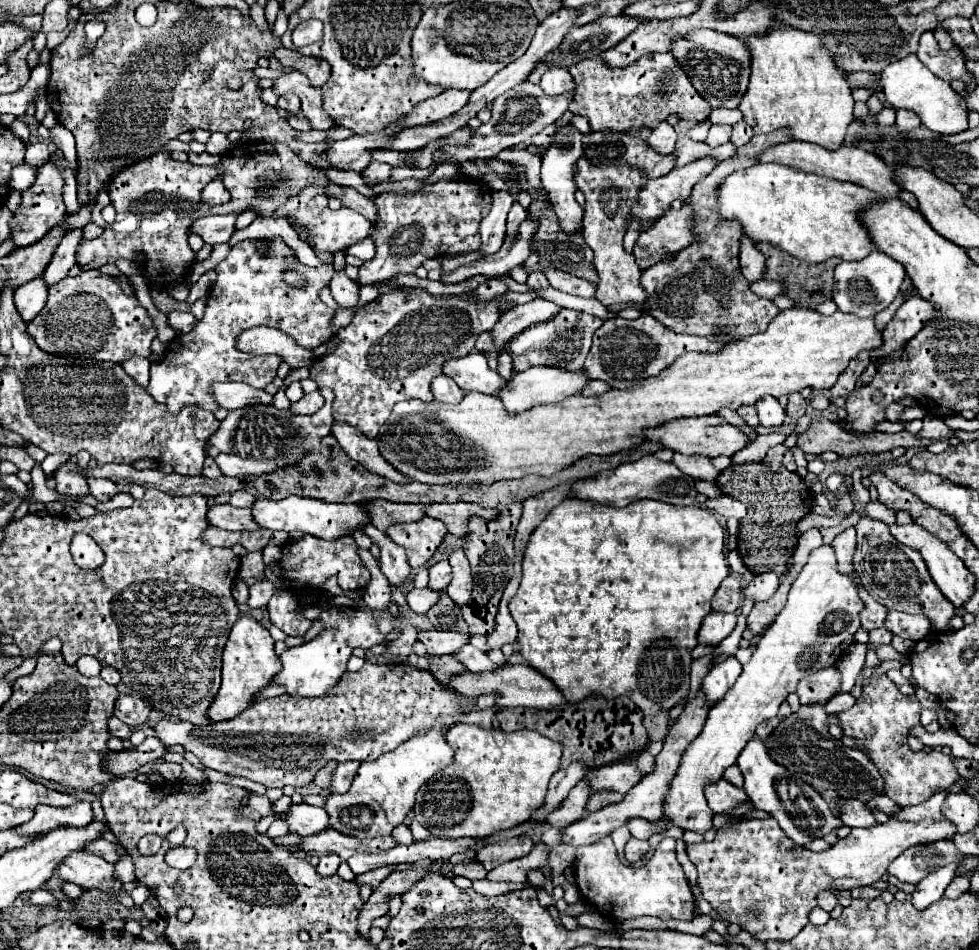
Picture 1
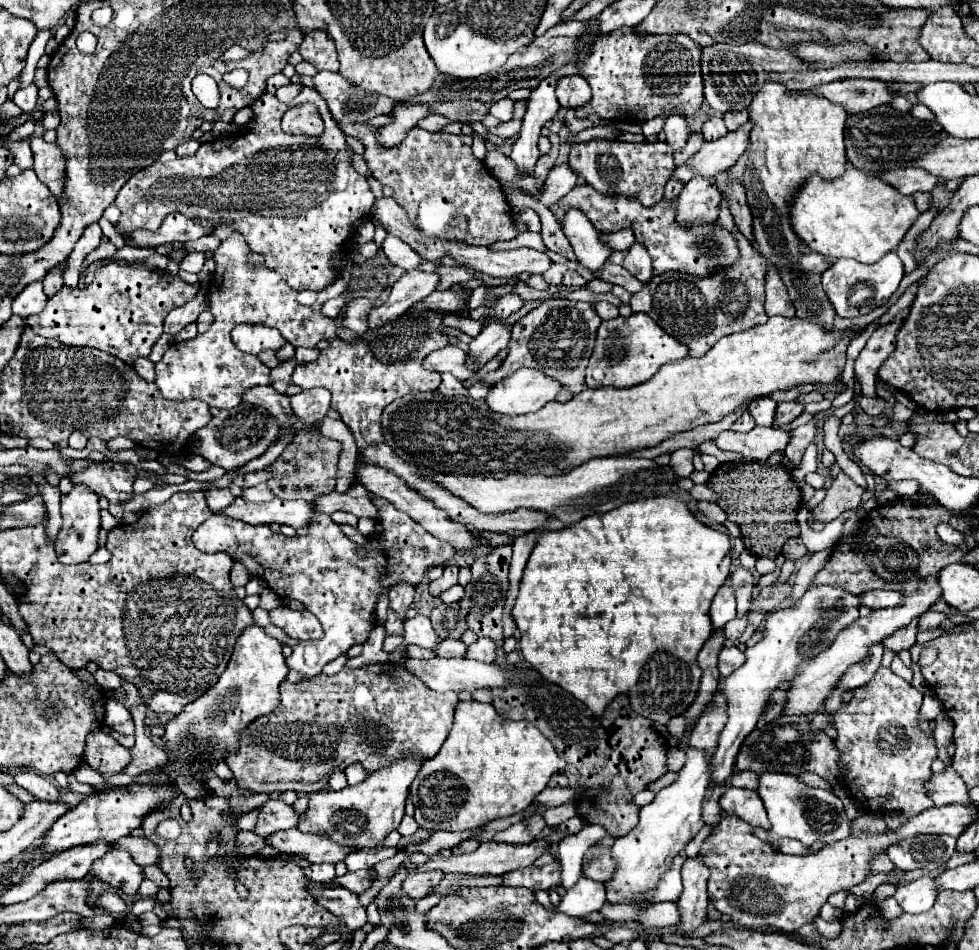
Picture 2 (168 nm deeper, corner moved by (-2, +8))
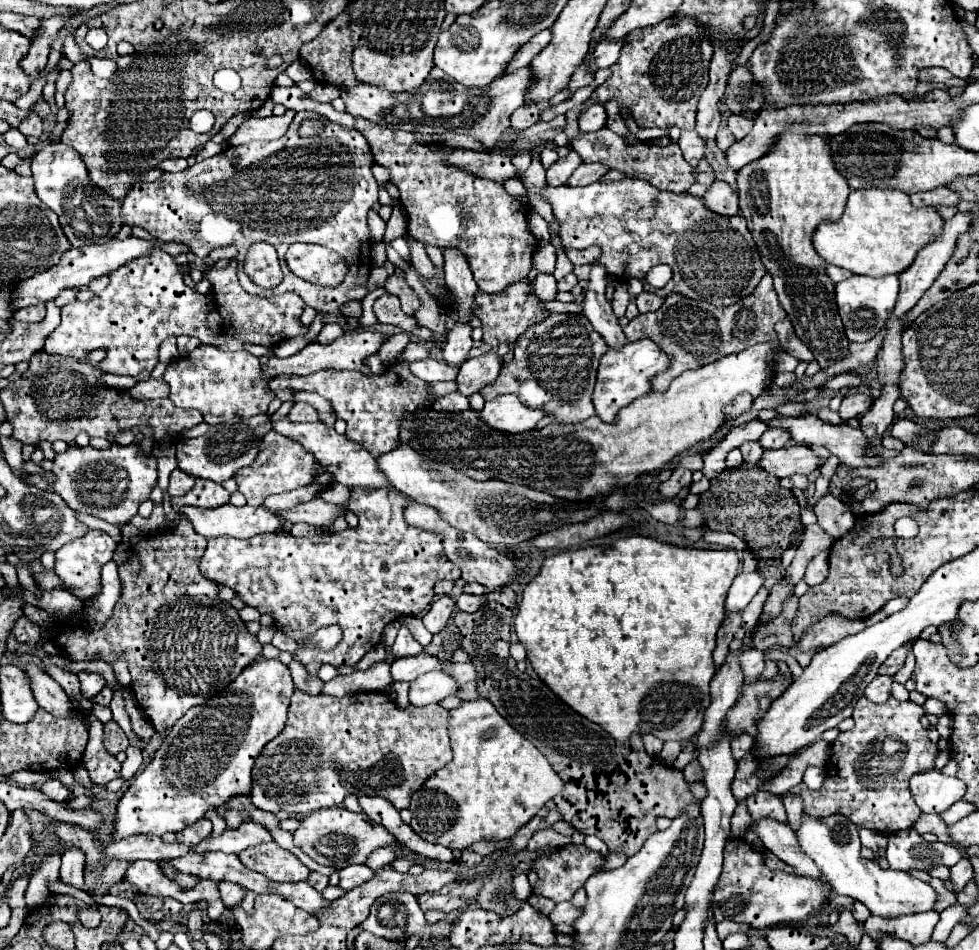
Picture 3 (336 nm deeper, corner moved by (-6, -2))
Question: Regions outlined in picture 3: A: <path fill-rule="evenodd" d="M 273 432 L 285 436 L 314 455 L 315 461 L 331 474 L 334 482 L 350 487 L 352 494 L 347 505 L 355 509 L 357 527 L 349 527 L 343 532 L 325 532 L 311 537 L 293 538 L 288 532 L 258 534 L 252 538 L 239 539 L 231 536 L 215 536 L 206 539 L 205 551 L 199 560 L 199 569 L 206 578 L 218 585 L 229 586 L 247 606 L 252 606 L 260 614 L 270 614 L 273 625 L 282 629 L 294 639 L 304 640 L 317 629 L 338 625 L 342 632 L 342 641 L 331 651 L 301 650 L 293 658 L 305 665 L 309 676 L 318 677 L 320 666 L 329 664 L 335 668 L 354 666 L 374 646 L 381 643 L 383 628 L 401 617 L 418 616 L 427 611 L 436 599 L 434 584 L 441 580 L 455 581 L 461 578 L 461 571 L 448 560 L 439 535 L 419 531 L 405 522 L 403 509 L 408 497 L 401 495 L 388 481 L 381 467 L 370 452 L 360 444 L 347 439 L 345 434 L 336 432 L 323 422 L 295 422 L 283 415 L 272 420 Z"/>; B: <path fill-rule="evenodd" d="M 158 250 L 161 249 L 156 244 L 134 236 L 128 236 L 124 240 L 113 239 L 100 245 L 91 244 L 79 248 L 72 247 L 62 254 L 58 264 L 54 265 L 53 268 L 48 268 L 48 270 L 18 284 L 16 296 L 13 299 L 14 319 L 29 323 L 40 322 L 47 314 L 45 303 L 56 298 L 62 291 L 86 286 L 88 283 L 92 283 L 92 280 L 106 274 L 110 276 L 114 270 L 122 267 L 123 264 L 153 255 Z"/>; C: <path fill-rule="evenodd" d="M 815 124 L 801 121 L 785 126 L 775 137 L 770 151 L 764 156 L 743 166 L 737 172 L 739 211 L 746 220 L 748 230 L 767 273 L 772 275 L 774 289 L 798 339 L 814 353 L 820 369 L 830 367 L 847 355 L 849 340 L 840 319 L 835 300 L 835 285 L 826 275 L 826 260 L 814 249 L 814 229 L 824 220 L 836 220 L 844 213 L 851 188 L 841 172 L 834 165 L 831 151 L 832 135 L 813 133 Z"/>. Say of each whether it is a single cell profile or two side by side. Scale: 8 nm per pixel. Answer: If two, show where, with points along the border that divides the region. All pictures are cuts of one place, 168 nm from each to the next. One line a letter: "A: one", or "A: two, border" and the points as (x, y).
A: two, border (352, 489), (356, 486), (370, 489), (383, 487), (396, 491)
B: two, border (44, 303), (22, 306), (15, 311)
C: one

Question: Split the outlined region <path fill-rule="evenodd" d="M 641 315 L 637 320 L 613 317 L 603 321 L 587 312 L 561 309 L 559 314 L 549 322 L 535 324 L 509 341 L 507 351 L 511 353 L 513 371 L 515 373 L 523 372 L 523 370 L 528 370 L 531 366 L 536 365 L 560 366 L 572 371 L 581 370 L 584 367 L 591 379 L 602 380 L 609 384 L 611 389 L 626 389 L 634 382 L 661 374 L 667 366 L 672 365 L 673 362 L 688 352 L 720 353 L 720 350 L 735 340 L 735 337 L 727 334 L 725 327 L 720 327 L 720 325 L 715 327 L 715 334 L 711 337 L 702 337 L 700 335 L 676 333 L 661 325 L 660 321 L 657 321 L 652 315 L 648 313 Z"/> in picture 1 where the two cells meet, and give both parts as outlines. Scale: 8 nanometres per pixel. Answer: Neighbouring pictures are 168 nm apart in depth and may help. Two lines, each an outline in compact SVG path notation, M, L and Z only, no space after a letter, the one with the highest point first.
M561 309L549 322L535 324L509 341L507 351L511 353L513 371L523 372L536 365L560 366L572 371L581 370L592 347L594 333L602 323L601 318L587 312Z
M642 313L637 320L621 317L603 321L593 336L593 344L588 351L584 368L593 380L602 380L611 389L626 389L631 384L661 374L684 354L696 351L702 353L720 353L735 337L725 332L725 327L717 325L711 337L676 333L661 325L660 321L648 313Z

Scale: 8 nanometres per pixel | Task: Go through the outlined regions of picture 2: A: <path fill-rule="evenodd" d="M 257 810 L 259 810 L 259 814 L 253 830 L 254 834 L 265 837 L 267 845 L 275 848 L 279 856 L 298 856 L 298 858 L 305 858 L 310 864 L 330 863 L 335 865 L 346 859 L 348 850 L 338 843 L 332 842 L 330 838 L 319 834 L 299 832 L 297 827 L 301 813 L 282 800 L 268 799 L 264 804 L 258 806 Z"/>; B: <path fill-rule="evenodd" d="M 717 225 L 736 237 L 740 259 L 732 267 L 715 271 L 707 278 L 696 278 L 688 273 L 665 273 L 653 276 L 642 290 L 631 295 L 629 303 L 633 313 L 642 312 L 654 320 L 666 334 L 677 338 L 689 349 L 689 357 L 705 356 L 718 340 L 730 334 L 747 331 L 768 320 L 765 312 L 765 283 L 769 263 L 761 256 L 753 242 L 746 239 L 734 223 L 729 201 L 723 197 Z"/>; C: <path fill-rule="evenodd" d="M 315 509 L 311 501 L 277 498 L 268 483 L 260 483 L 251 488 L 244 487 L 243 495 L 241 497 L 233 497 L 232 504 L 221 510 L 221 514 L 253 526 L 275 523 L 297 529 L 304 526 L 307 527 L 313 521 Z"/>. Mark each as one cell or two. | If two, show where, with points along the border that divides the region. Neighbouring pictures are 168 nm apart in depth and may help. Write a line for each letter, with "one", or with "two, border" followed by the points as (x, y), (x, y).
A: two, border (296, 828), (290, 827), (273, 831), (265, 837)
B: one
C: two, border (240, 497), (254, 502), (268, 501), (275, 497)

